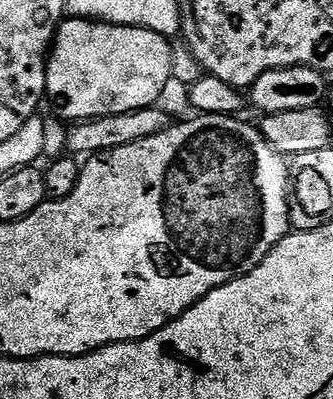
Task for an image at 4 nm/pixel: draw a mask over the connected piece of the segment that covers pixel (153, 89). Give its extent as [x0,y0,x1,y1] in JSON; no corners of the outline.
[47,17,172,121]

